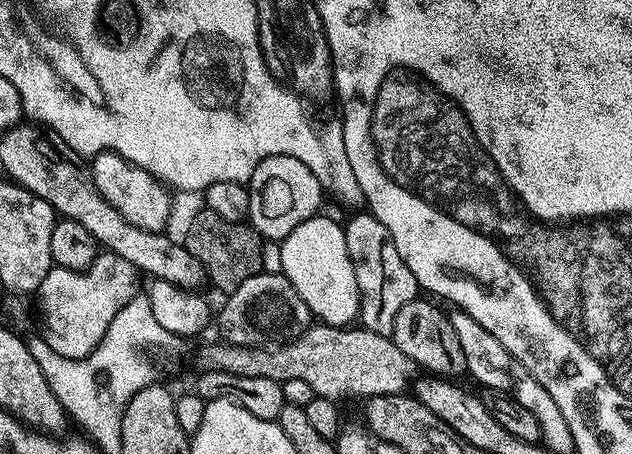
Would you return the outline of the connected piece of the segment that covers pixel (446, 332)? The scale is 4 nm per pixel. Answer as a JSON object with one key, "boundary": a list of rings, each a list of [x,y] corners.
{"boundary":[[[427,298],[411,299],[402,309],[398,309],[398,317],[394,321],[394,329],[390,338],[412,359],[417,368],[423,369],[429,375],[439,375],[446,379],[455,380],[456,375],[464,375],[468,370],[466,356],[462,353],[462,344],[458,341],[458,333],[454,333],[454,325],[447,314],[443,315],[435,302]]]}

